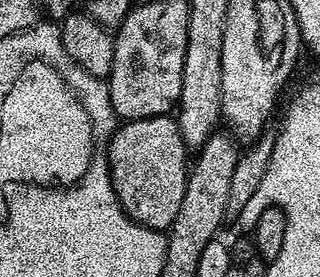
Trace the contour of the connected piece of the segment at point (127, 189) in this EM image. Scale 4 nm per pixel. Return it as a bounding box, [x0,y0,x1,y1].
[108,114,190,232]

